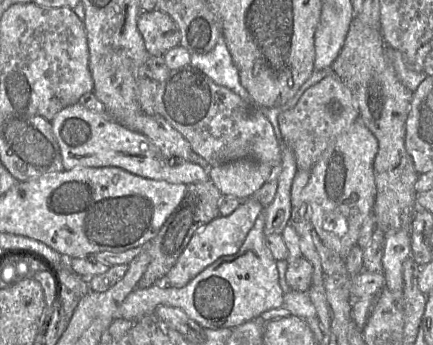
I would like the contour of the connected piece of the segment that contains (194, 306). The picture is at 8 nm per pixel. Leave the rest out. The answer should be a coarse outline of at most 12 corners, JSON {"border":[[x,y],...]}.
{"border":[[263,210],[237,253],[184,287],[136,288],[115,319],[165,305],[203,329],[282,307]]}

